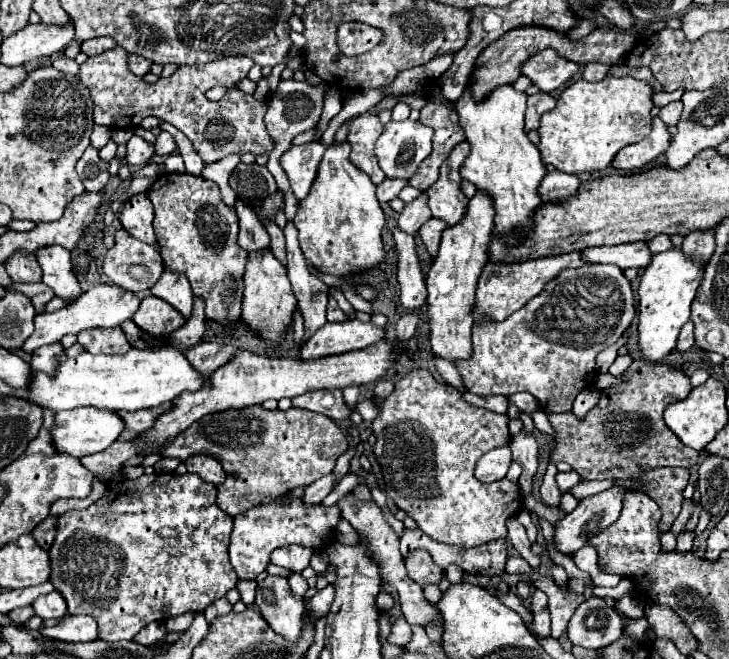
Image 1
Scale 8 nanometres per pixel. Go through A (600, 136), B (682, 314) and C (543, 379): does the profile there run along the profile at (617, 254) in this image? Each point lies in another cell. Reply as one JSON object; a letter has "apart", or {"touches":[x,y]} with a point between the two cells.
{"A":"apart","B":{"touches":[648,263]},"C":{"touches":[607,263]}}

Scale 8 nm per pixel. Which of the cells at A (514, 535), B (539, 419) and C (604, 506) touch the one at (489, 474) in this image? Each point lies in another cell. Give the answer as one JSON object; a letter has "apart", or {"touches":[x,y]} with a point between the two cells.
{"A":"apart","B":"apart","C":"apart"}

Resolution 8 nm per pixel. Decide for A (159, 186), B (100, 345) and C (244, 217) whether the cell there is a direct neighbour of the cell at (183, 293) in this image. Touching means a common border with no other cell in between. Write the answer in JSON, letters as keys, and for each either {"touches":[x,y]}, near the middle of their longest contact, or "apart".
{"A":{"touches":[184,276]},"B":"apart","C":"apart"}

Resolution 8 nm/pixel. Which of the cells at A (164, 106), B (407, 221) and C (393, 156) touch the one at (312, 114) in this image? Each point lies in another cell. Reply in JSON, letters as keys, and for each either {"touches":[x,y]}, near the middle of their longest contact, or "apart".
{"A":{"touches":[267,128]},"B":"apart","C":"apart"}

